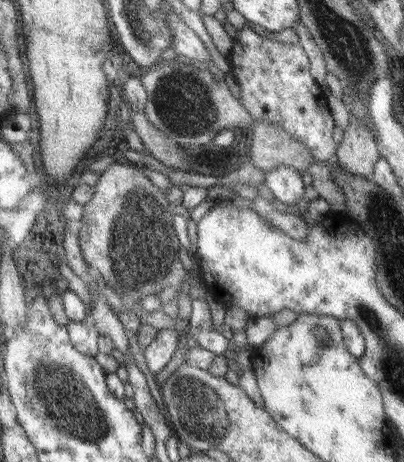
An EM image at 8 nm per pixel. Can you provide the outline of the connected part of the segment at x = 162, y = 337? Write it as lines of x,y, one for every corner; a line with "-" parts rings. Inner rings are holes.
174,328
157,331
156,337
145,348
143,353
149,371
157,374
170,363
172,355
174,355
174,352
178,348
178,340
177,331

